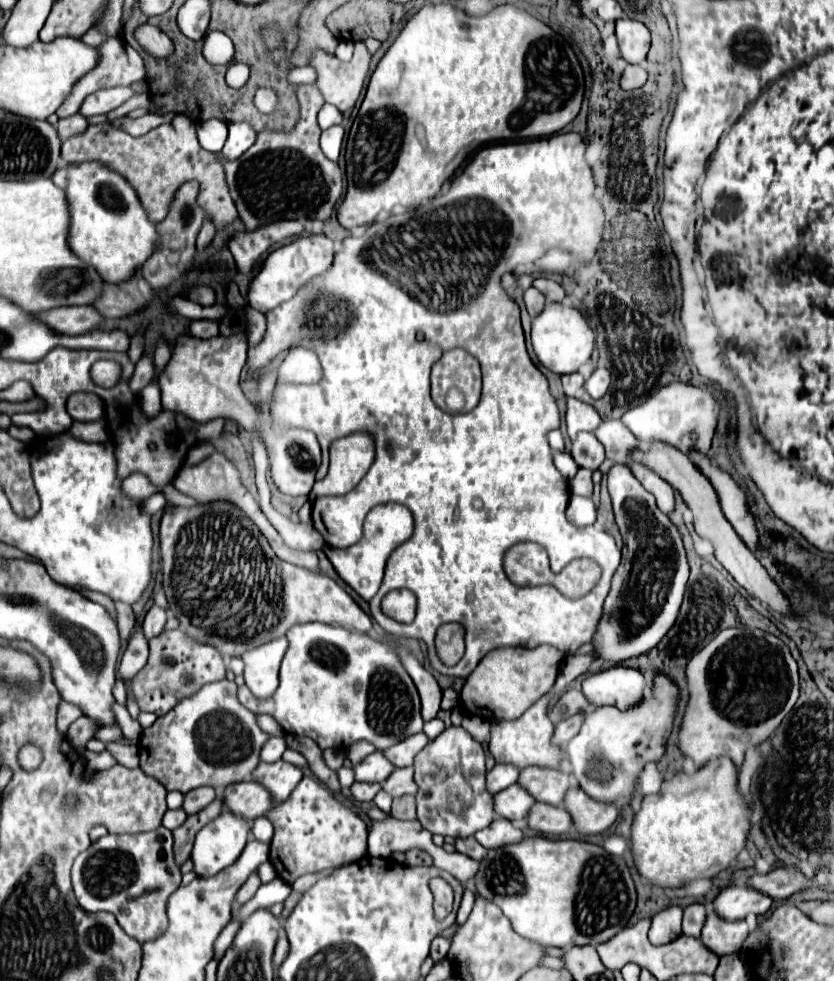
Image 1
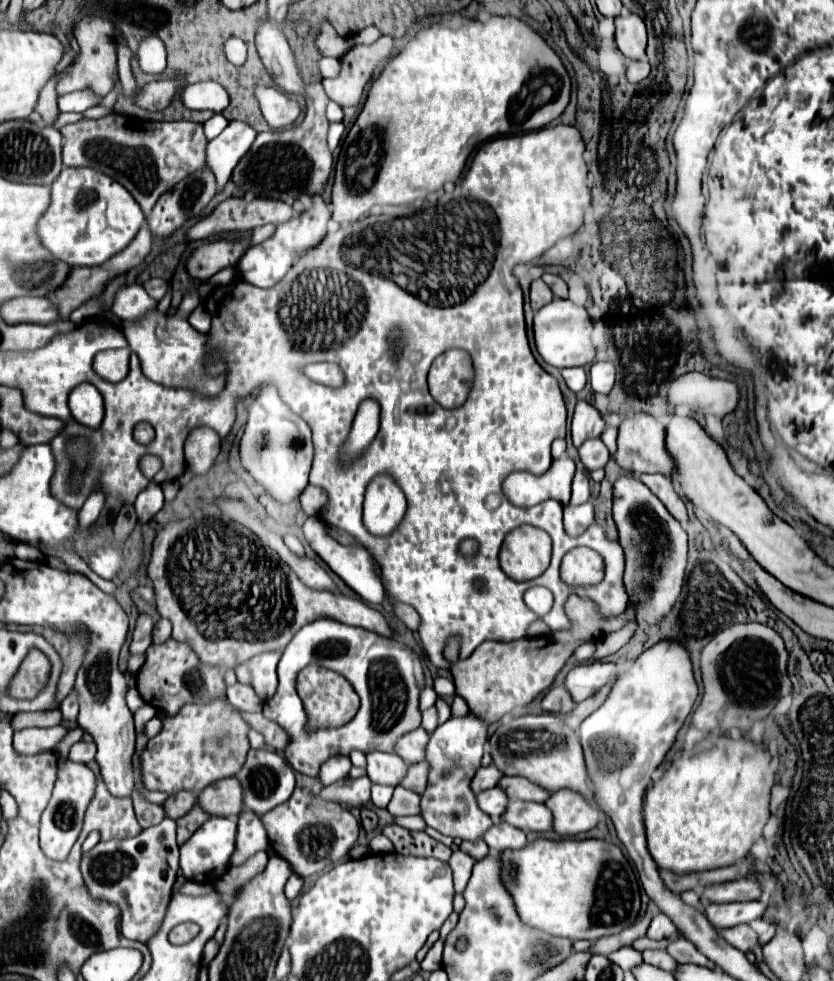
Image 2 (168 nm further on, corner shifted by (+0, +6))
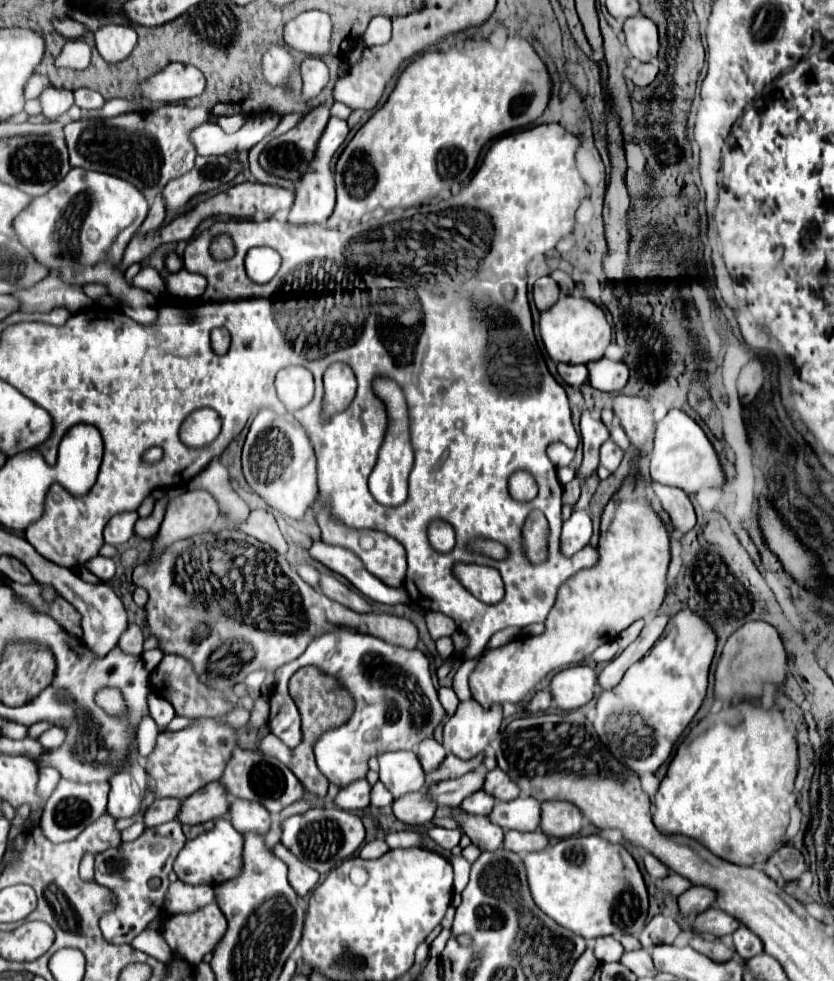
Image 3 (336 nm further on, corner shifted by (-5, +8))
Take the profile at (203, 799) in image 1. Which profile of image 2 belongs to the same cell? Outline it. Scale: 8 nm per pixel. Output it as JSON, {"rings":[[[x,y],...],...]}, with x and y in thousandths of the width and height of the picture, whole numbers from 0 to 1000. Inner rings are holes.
{"rings":[[[216,806],[211,810],[204,810],[194,823],[197,823],[197,829],[199,833],[204,835],[216,835],[221,829],[225,829],[235,819],[235,808],[228,808],[228,806]]]}

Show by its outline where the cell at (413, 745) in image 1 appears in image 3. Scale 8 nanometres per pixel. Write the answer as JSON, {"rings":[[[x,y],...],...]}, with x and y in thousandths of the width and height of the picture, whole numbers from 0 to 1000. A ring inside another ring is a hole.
{"rings":[[[519,751],[514,753],[507,753],[500,764],[498,764],[500,772],[502,772],[502,778],[507,782],[507,786],[522,786],[524,780],[529,778],[529,774],[534,774],[536,766],[529,761],[529,757],[524,757]]]}

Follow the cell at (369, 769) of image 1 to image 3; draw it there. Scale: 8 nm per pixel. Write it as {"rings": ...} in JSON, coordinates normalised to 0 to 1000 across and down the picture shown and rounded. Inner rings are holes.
{"rings":[[[495,766],[459,768],[452,774],[454,774],[454,796],[469,806],[474,814],[490,806],[507,804],[510,788],[500,778],[500,770],[495,770]]]}

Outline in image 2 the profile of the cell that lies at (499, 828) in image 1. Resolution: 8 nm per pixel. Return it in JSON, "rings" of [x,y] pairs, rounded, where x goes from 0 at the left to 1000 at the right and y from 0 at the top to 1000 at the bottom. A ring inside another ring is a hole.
{"rings":[[[600,837],[595,841],[590,841],[585,845],[585,849],[580,851],[583,861],[588,863],[588,867],[597,867],[602,870],[604,865],[626,865],[633,857],[631,857],[631,849]]]}

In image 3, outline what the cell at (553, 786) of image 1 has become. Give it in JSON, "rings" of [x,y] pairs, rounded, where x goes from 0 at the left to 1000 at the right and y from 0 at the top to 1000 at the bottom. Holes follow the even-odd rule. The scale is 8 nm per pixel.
{"rings":[[[601,784],[586,786],[586,794],[582,794],[579,806],[586,806],[589,810],[596,810],[598,817],[613,817],[625,810],[622,800]]]}

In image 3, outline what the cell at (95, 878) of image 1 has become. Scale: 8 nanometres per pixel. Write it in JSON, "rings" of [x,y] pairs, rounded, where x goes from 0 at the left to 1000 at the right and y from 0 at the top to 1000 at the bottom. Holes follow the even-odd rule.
{"rings":[[[203,837],[179,843],[162,857],[145,859],[143,863],[128,865],[114,874],[114,898],[131,904],[143,916],[138,929],[121,935],[121,949],[131,961],[157,961],[186,935],[191,935],[203,906],[203,890],[207,888],[207,880],[219,861],[222,851],[217,847],[217,839]]]}

